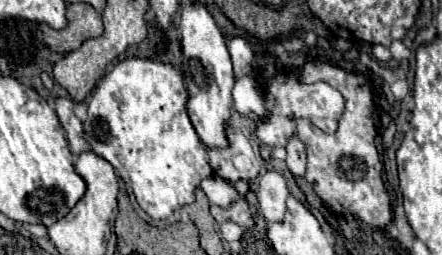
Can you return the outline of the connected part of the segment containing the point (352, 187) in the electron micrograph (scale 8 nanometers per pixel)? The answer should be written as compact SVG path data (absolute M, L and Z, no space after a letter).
M310 59L302 68L302 82L328 82L342 92L346 100L346 110L340 128L334 136L328 136L307 119L297 122L298 137L306 146L306 180L312 184L314 192L332 208L336 214L352 214L366 224L384 228L392 222L392 202L394 196L386 190L382 180L382 160L376 150L378 135L378 115L374 103L374 88L369 80L350 74L341 67L320 59Z

